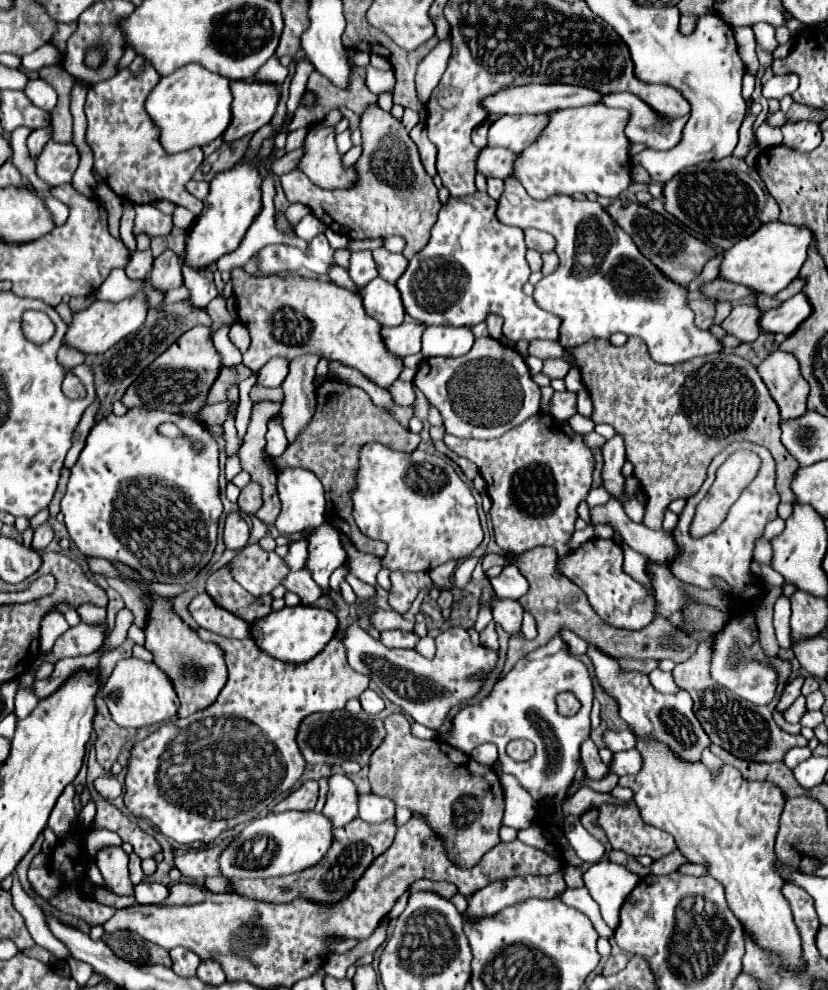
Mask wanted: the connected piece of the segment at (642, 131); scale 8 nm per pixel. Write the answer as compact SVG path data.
M611 93L603 97L603 105L629 109L631 119L625 127L625 135L631 143L643 143L649 149L665 151L675 147L681 141L681 131L689 119L689 115L667 119L653 111L645 101L641 101L633 93Z

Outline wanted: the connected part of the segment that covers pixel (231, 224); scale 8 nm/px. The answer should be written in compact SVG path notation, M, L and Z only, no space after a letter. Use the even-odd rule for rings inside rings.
M237 163L235 167L221 171L209 185L209 195L203 199L203 213L193 221L187 233L187 257L189 265L207 267L225 253L231 253L243 241L249 225L261 213L261 173L253 163Z

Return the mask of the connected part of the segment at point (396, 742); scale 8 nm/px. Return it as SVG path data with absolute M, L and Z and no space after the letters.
M393 713L385 719L387 737L371 757L369 783L373 793L387 795L395 805L421 813L435 833L445 841L449 859L459 867L473 867L499 839L505 811L503 789L493 767L477 763L471 755L453 749L449 743L417 739L411 735L411 721Z

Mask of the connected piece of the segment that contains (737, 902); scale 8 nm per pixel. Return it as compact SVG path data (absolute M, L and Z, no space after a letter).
M641 737L637 739L637 747L645 757L645 765L637 777L621 777L619 787L629 787L633 791L633 801L639 807L643 821L651 827L671 833L677 841L679 851L691 863L705 863L709 867L709 875L725 887L729 909L741 921L741 925L749 929L749 933L753 933L757 945L761 945L767 951L779 953L783 963L789 967L801 965L801 937L797 933L797 927L793 925L789 903L781 893L783 881L781 877L777 877L773 869L773 845L781 809L785 805L781 789L777 789L777 785L769 781L745 781L741 773L729 765L723 765L721 775L713 777L703 763L681 765L677 757L673 757L673 753L665 753L665 745L653 745L653 741L649 741L647 747L645 741L641 741Z

